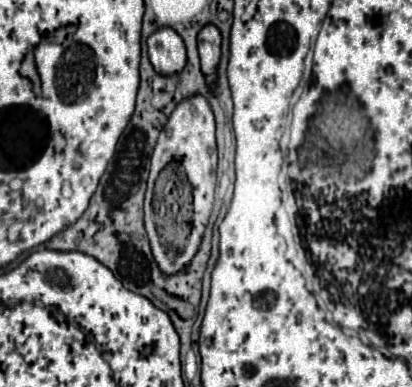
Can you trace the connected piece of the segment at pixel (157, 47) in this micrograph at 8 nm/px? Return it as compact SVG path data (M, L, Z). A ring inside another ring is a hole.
M161 28L147 40L149 60L157 74L179 74L187 64L187 52L181 36L173 28Z

